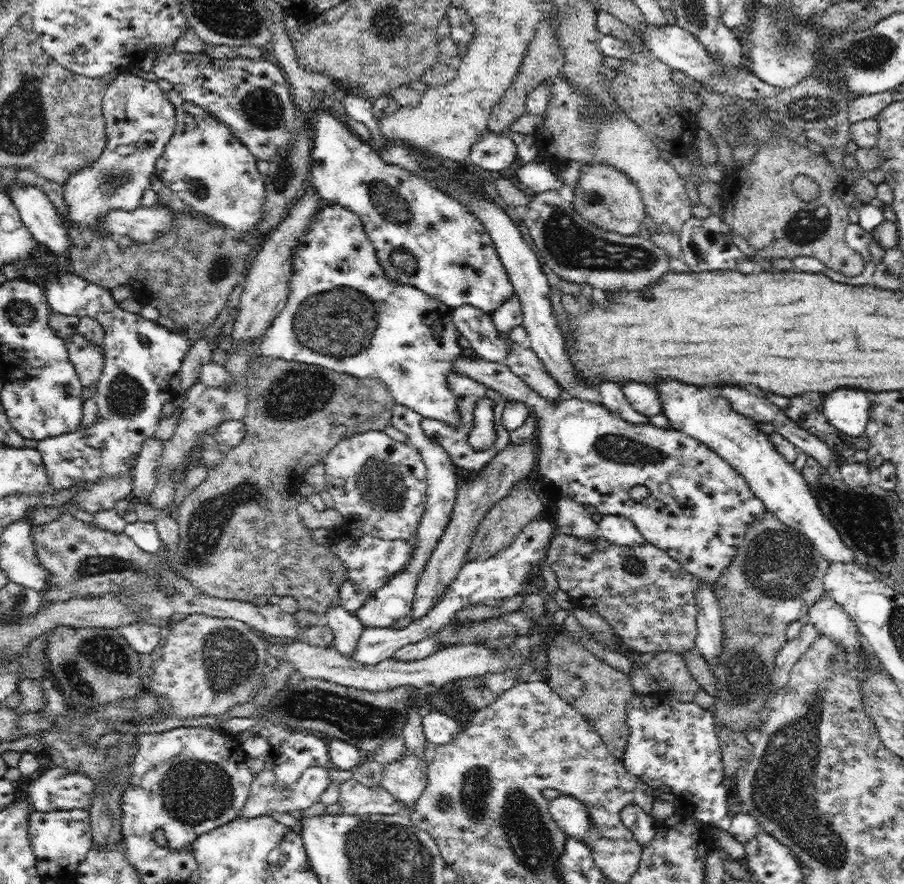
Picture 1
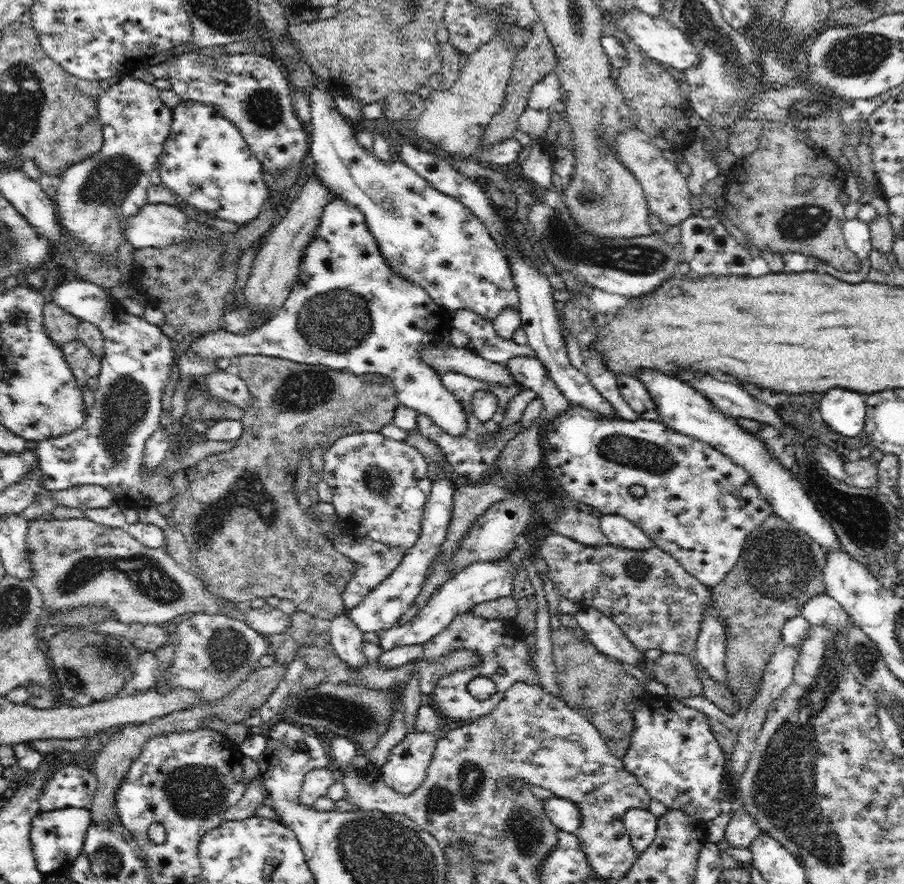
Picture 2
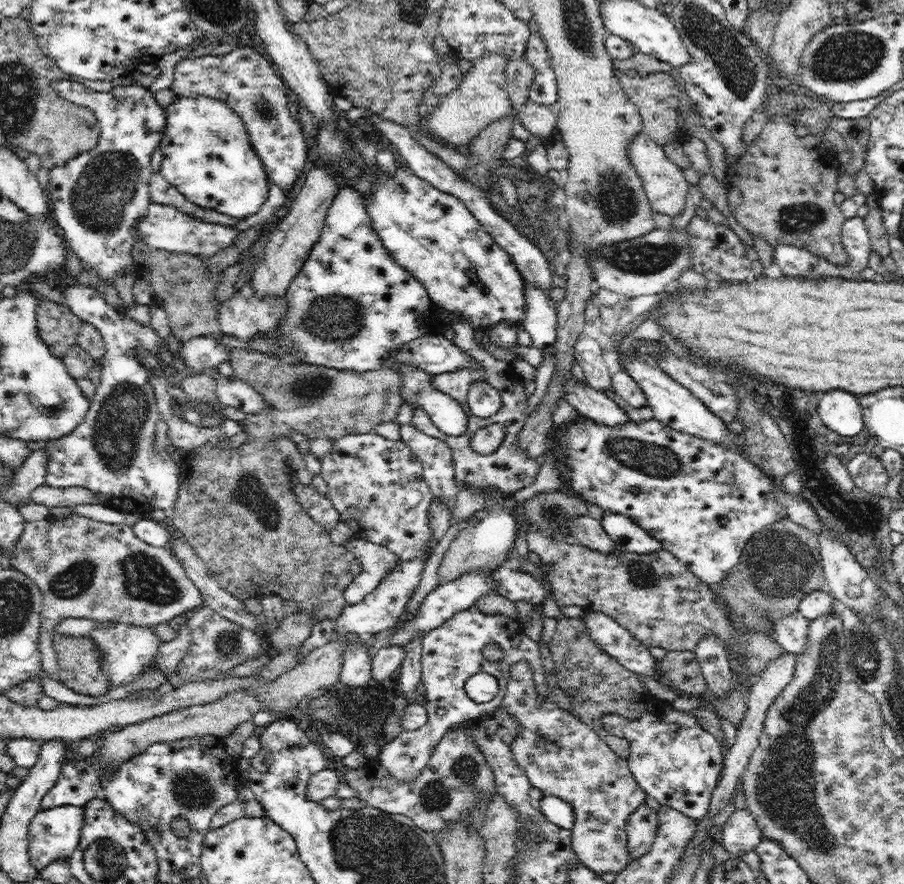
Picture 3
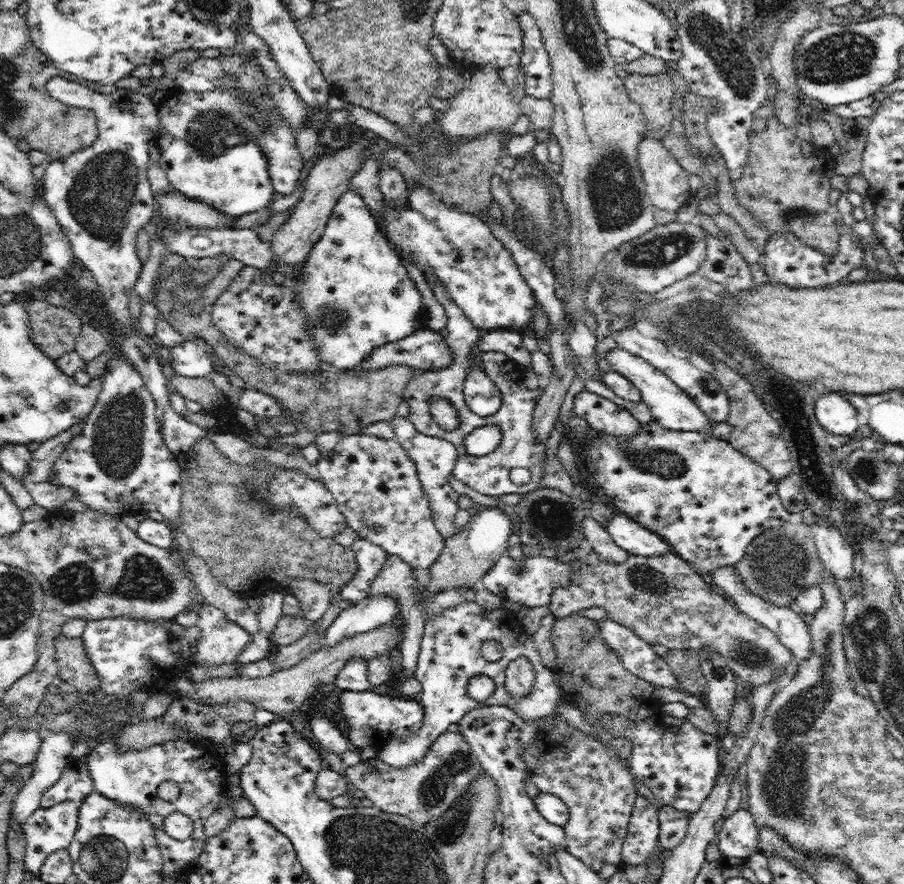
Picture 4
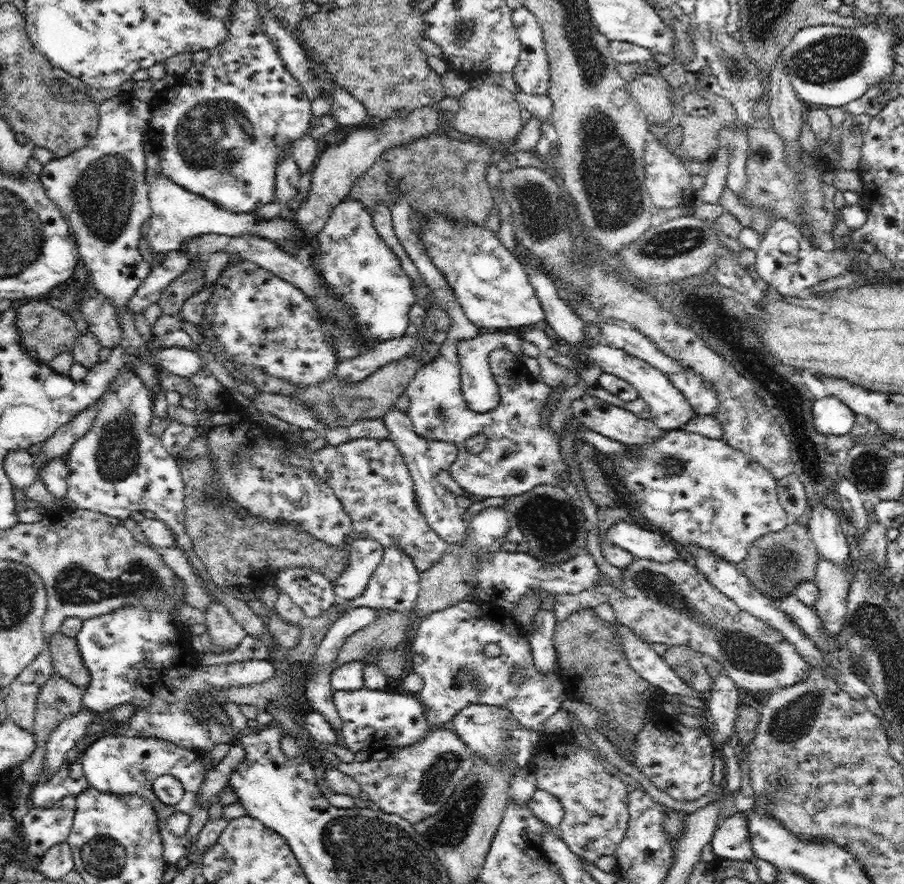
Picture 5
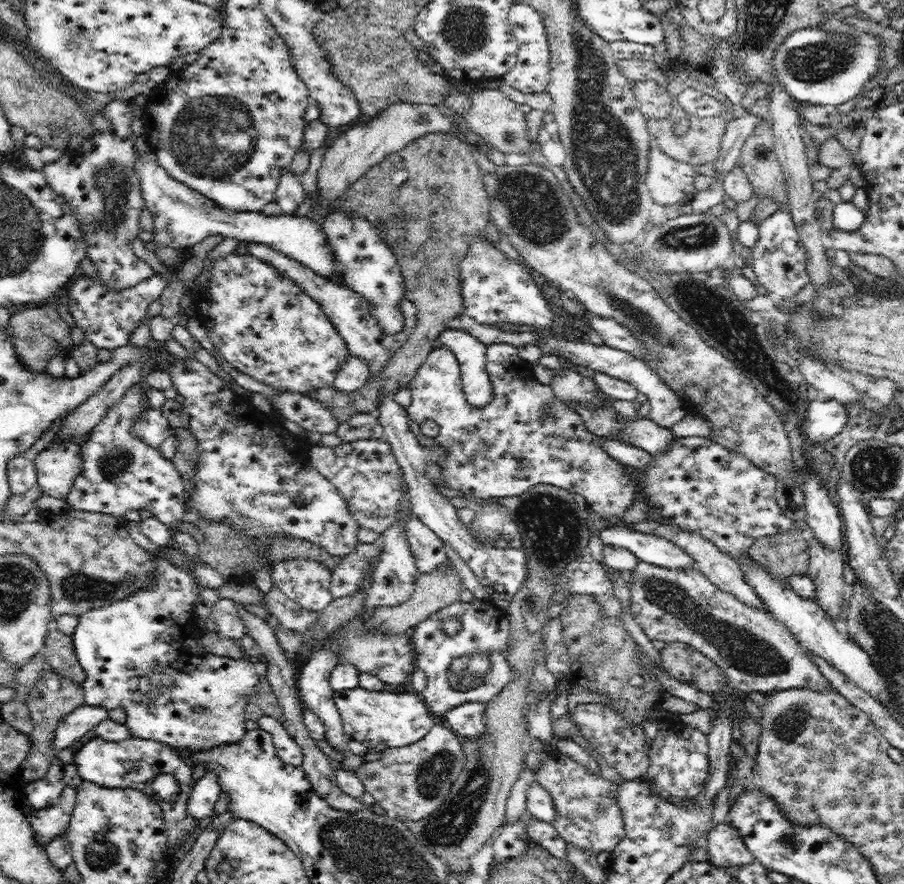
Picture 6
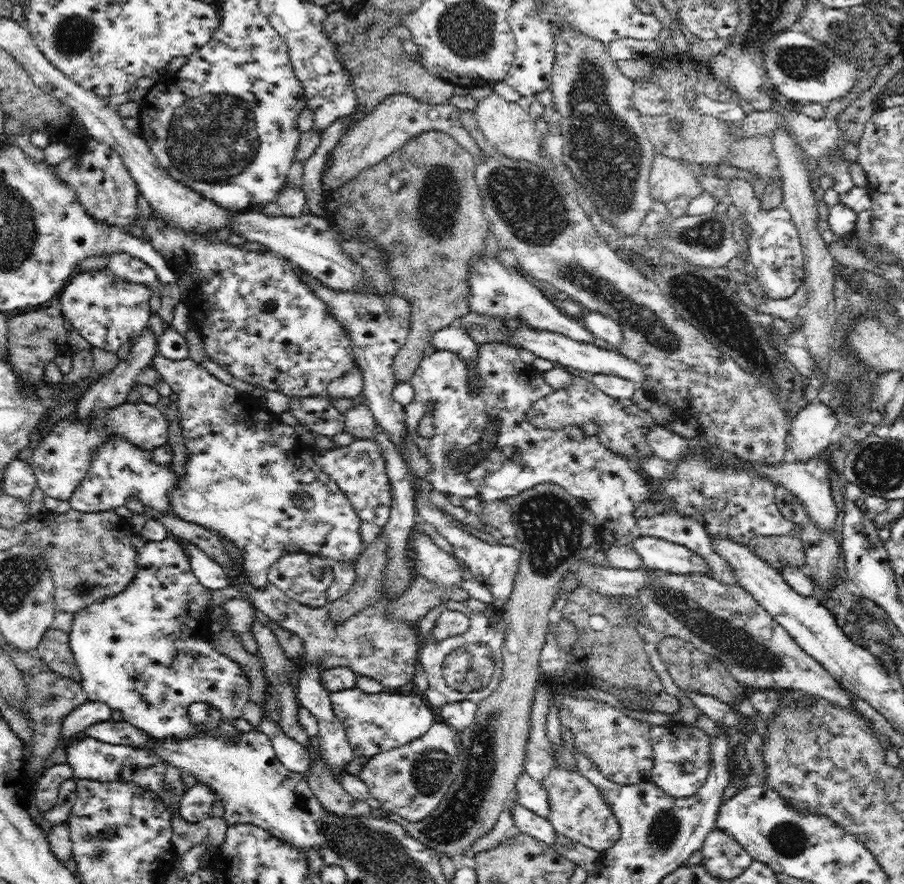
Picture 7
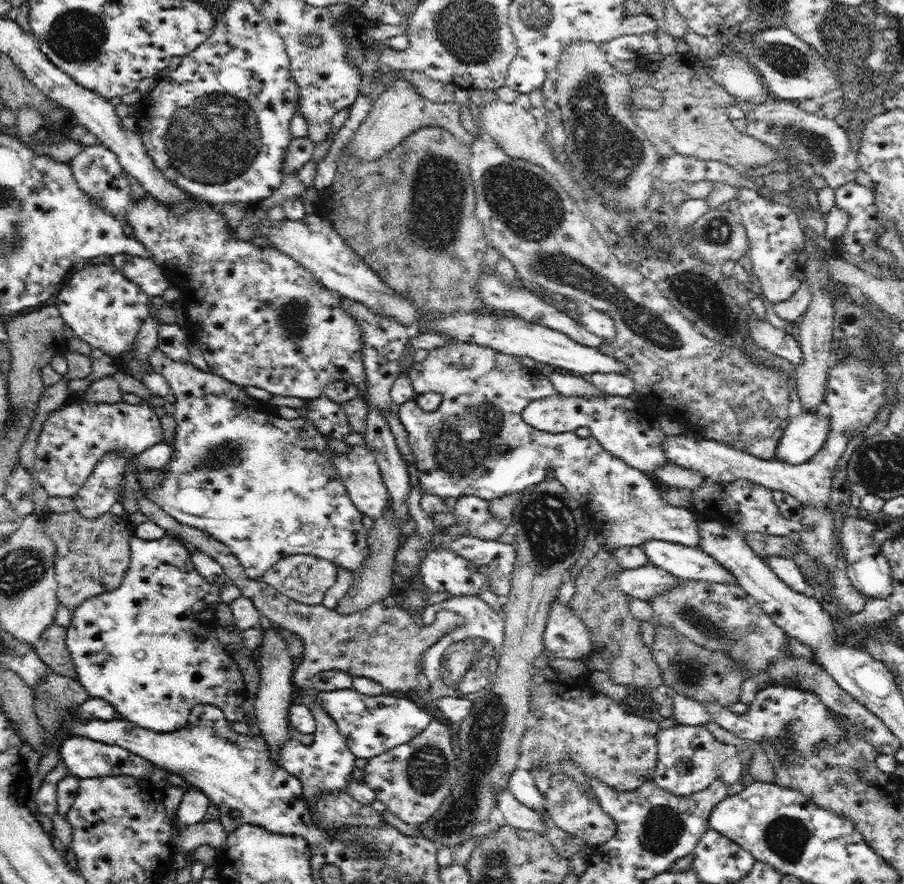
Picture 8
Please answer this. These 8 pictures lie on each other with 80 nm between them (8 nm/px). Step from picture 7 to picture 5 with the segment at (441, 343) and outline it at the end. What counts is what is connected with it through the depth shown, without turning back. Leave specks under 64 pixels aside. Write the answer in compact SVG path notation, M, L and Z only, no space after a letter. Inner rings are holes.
M481 331L475 338L461 341L458 344L457 352L459 352L460 370L461 370L461 391L465 398L468 409L476 413L486 413L495 410L500 405L500 393L493 375L490 374L489 355L497 349L506 349L516 357L521 358L523 362L530 367L530 371L536 380L540 380L539 360L537 358L530 358L526 354L522 354L521 345L523 338L514 332L498 332Z

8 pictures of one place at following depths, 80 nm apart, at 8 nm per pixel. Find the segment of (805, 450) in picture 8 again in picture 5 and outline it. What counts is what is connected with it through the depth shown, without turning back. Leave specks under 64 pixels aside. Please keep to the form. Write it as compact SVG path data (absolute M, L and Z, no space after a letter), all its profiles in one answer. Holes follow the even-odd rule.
M826 396L812 404L816 431L824 435L845 435L852 430L855 413L834 396Z

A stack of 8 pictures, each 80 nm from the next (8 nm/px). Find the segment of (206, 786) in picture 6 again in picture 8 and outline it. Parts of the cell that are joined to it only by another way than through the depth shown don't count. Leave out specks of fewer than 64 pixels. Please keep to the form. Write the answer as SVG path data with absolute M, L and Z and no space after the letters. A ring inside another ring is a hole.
M189 788L186 790L177 808L177 816L173 824L173 838L177 837L178 830L181 826L192 826L204 821L208 806L210 806L210 800L206 794L203 794L200 790L194 790Z

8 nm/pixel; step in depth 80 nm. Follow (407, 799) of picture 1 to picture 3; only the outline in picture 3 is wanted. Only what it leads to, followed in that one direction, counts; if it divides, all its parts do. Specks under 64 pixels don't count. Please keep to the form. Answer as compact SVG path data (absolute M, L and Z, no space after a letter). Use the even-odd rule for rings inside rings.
M476 605L468 610L456 612L448 618L440 628L430 630L422 637L422 682L426 688L421 698L428 711L426 724L418 730L404 730L400 737L392 739L385 747L381 747L378 760L388 770L390 777L396 781L410 783L419 778L421 771L428 765L429 759L442 737L452 728L460 727L470 719L478 718L486 712L499 708L507 691L512 664L523 660L534 669L534 683L540 698L548 698L546 674L540 661L540 643L530 639L524 633L523 625L517 618L502 614L482 613ZM489 642L499 644L503 656L498 661L490 662L482 655L482 649ZM487 672L496 678L499 684L497 695L490 702L478 704L465 691L465 682L473 674Z

